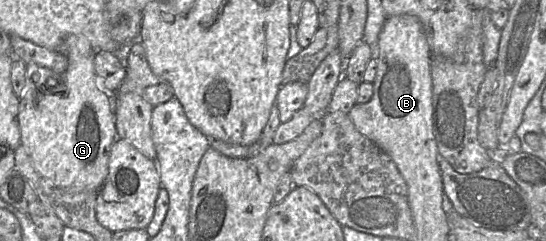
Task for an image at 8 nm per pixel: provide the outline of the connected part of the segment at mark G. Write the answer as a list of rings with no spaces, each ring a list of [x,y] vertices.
[[[71,34],[65,39],[65,55],[68,68],[63,73],[26,64],[25,91],[19,100],[18,124],[21,144],[27,149],[38,173],[57,188],[72,191],[99,191],[108,175],[111,147],[116,138],[113,96],[99,84],[94,68],[95,50],[82,34]]]

